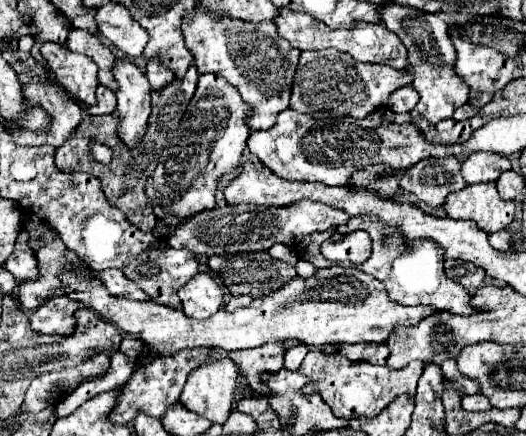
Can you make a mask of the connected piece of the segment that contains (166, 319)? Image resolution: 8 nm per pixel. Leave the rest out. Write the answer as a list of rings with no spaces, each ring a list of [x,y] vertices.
[[[32,212],[22,214],[22,230],[30,234],[32,250],[38,260],[38,278],[26,280],[18,286],[18,302],[24,310],[34,310],[54,296],[68,296],[78,300],[82,306],[92,308],[100,318],[118,326],[120,330],[134,334],[144,344],[154,346],[162,356],[178,352],[182,348],[224,348],[242,350],[258,348],[270,338],[278,340],[300,340],[308,346],[336,344],[336,342],[376,342],[384,344],[390,328],[412,326],[422,318],[434,314],[430,306],[402,306],[392,302],[380,280],[364,274],[360,268],[324,268],[310,278],[294,278],[284,284],[278,292],[252,300],[250,306],[238,308],[228,314],[216,312],[206,320],[190,320],[182,310],[162,306],[156,302],[138,302],[122,296],[112,296],[100,278],[88,274],[74,274],[66,260],[66,244],[58,232],[42,218]]]

